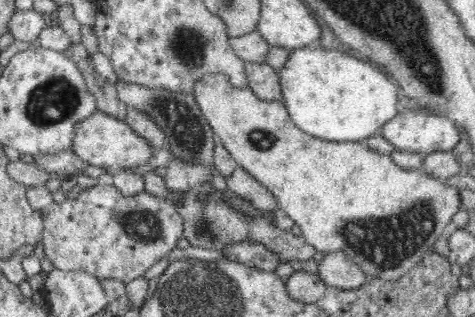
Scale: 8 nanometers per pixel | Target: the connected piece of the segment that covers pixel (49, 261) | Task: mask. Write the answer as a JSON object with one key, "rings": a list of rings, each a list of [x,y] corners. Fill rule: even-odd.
{"rings":[[[106,179],[104,188],[99,184],[92,185],[80,189],[80,193],[76,193],[72,199],[62,203],[48,203],[43,212],[44,229],[39,244],[39,251],[48,267],[65,272],[88,272],[99,280],[117,279],[128,283],[143,277],[146,270],[176,247],[176,241],[182,238],[183,220],[170,198],[153,196],[145,191],[135,196],[124,196],[108,183],[112,183],[112,179]]]}

